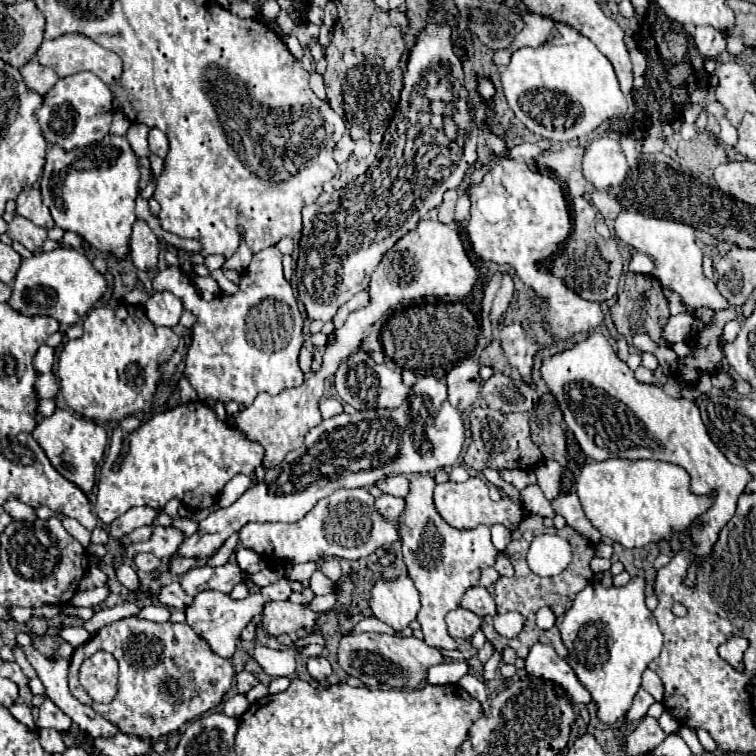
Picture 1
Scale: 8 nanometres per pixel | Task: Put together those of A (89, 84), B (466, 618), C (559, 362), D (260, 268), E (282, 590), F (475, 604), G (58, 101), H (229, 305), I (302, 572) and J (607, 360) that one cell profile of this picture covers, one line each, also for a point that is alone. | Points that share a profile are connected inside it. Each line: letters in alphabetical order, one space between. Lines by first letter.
A G
B
C J
D H
E
F
I

